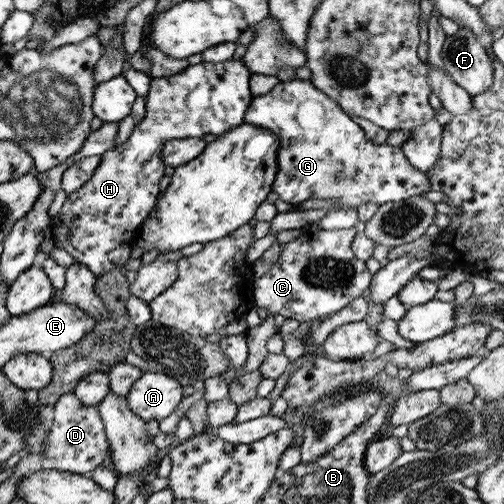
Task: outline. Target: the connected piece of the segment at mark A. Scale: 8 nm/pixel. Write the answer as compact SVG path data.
M145 371L130 386L125 401L129 411L144 421L160 421L175 411L182 398L181 387L165 374Z

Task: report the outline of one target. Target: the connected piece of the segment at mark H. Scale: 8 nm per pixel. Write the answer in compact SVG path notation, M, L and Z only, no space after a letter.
M229 58L219 63L202 60L199 64L188 64L177 74L150 78L149 89L144 95L145 116L137 122L126 142L100 156L101 160L91 178L77 191L67 195L59 213L50 218L53 229L49 229L52 230L54 247L63 248L69 256L83 264L97 277L113 268L123 266L133 248L132 244L138 236L141 223L160 194L158 184L163 176L159 160L161 147L167 140L201 138L207 134L218 137L241 125L245 109L250 106L250 100L253 98L247 83L250 75L240 58L235 60Z

